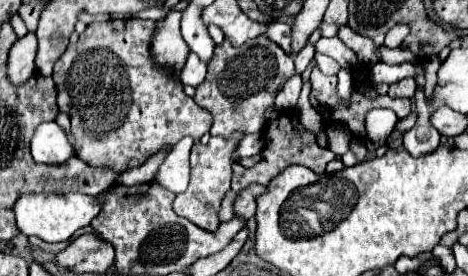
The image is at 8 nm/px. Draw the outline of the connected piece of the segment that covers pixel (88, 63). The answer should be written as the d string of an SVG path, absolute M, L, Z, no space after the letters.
M111 19L105 23L93 21L79 35L79 41L67 47L53 67L57 105L59 111L67 113L71 119L75 155L91 167L105 167L115 173L139 167L155 153L173 147L185 135L201 139L213 125L211 113L187 97L181 83L175 83L153 65L149 57L149 39L155 25L155 21L141 19Z

